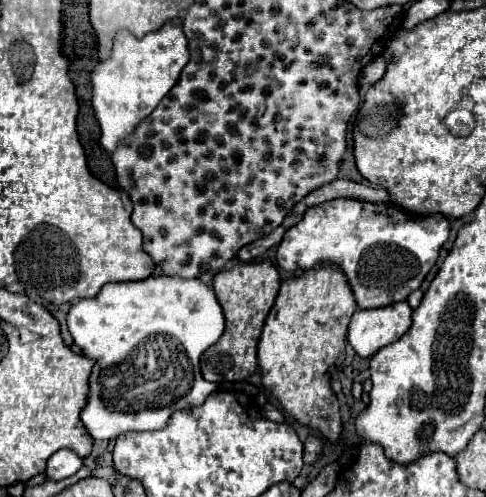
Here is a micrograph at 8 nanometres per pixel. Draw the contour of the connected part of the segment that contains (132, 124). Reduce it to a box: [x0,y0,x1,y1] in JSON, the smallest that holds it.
[92,18,188,154]

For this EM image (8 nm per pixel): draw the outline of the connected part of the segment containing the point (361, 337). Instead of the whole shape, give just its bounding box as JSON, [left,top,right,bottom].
[348,302,412,358]

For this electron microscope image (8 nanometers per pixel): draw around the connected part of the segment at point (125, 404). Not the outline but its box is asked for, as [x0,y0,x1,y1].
[68,276,224,442]

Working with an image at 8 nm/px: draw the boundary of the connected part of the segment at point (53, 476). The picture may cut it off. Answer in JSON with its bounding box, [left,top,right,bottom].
[44,448,82,480]

